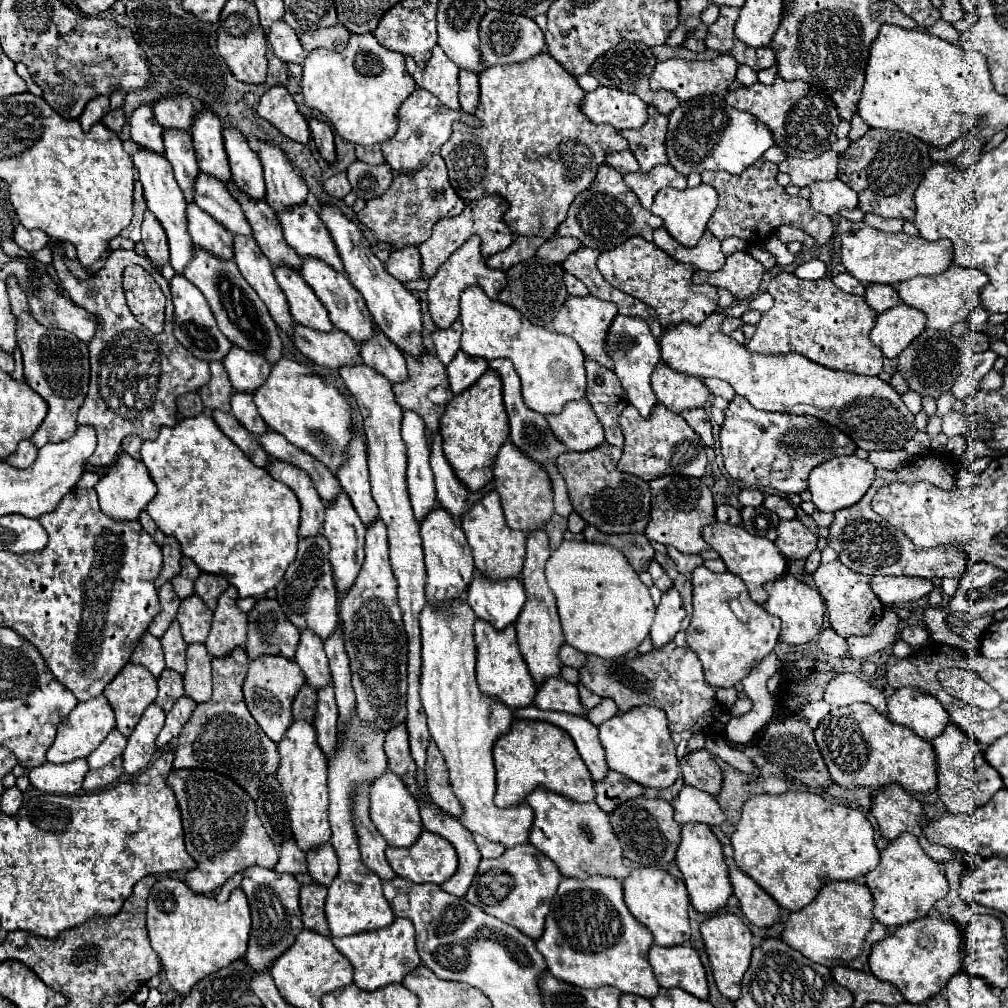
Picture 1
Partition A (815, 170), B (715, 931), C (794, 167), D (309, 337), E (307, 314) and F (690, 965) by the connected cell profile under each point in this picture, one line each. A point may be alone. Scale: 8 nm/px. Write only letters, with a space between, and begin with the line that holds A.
A C
B
D
E
F

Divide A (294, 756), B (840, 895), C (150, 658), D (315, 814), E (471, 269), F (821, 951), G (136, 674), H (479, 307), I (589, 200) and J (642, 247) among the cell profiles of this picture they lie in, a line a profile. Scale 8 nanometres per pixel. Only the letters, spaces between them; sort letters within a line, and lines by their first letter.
A D
B F
C
E
G
H
I
J

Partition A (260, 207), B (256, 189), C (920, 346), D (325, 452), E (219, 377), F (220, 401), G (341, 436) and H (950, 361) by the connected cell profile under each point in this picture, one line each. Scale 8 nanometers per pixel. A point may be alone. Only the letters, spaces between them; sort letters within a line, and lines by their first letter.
A
B
C H
D G
E F

